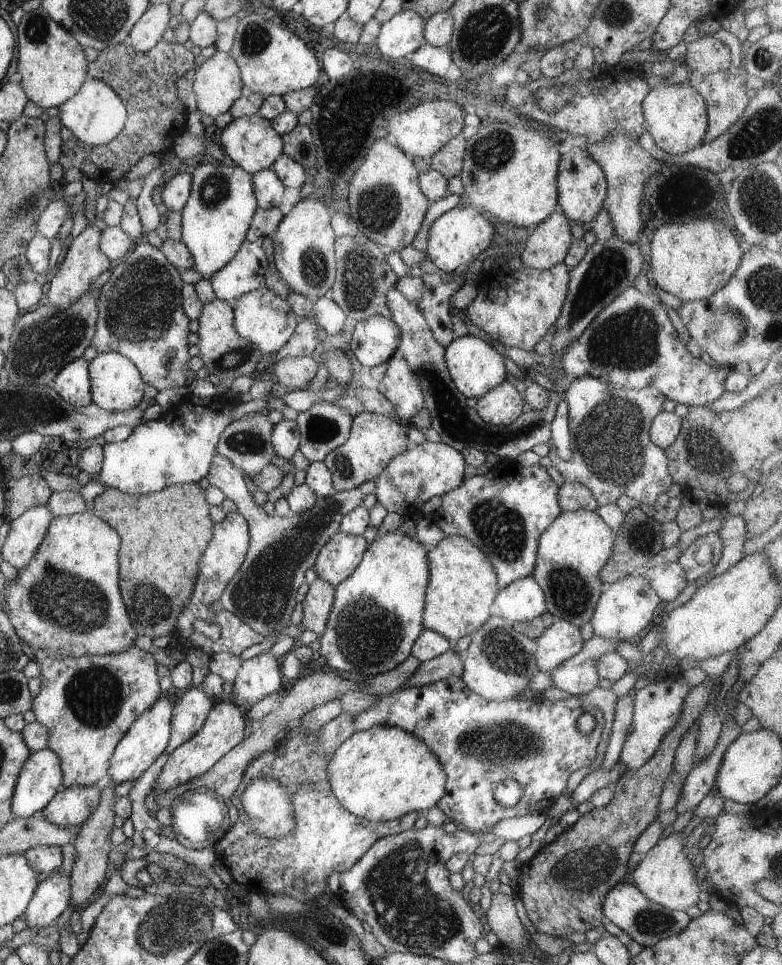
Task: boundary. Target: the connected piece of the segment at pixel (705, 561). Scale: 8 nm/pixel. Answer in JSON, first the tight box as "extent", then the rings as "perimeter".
{"extent":[677,533,723,583],"perimeter":[[[708,533],[694,539],[677,560],[686,571],[687,579],[694,583],[697,578],[710,572],[720,560],[723,542],[717,533]]]}

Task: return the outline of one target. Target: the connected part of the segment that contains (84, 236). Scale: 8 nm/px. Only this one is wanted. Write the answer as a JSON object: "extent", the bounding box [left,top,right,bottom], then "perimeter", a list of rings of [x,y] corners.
{"extent":[46,225,112,308],"perimeter":[[[87,225],[87,227],[73,238],[64,262],[60,264],[58,272],[54,274],[52,280],[50,280],[50,286],[48,286],[48,292],[46,292],[46,298],[48,298],[49,304],[56,308],[66,308],[73,302],[78,300],[87,290],[90,288],[90,284],[94,283],[98,276],[106,276],[108,274],[108,268],[112,261],[102,252],[100,248],[101,243],[101,231],[96,225]]]}

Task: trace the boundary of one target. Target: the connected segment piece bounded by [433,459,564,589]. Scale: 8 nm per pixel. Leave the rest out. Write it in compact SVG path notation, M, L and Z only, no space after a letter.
M502 459L489 472L465 478L458 488L443 494L442 505L433 519L445 535L460 535L478 546L490 559L503 589L515 580L531 576L540 535L564 512L558 502L558 491L558 484L550 477L546 467L540 464L523 467L515 459Z

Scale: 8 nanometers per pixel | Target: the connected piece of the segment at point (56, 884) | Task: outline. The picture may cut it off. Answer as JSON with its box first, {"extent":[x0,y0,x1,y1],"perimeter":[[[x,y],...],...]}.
{"extent":[24,871,70,929],"perimeter":[[[52,871],[50,876],[38,883],[24,912],[25,921],[32,929],[47,928],[70,906],[70,877],[62,871]]]}

